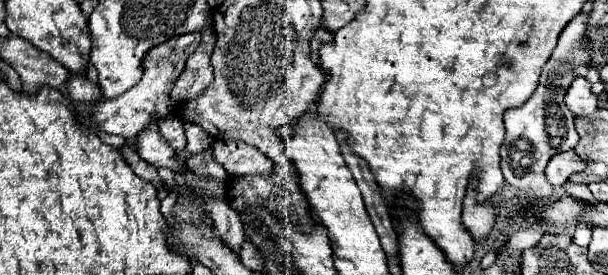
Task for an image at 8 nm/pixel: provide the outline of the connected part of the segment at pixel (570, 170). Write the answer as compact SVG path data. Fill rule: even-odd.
M570 149L570 151L558 153L550 159L550 163L546 167L546 177L554 187L560 187L568 181L570 175L582 173L584 169L586 169L586 165L582 163L582 159L578 159L574 149Z

